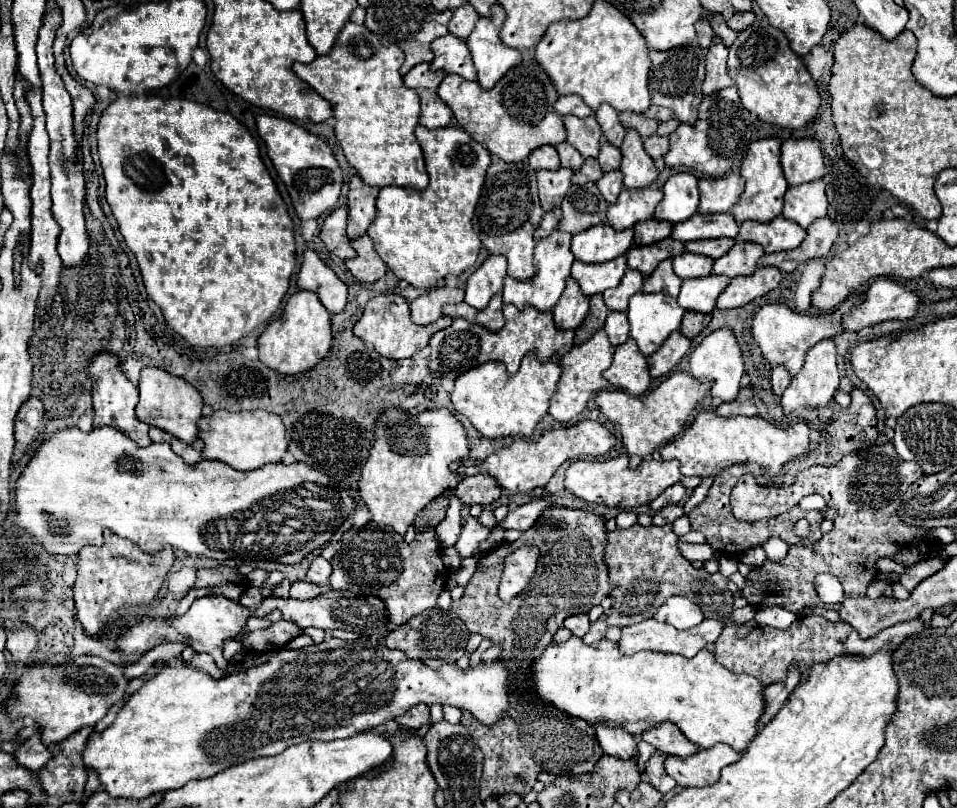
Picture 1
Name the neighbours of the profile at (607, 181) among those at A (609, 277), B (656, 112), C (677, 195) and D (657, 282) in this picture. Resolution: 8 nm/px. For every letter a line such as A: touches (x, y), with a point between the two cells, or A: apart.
A: apart
B: apart
C: apart
D: apart

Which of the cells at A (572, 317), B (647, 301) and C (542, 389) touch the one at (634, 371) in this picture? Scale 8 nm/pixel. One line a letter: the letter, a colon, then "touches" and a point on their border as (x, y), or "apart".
A: apart
B: touches (637, 346)
C: apart

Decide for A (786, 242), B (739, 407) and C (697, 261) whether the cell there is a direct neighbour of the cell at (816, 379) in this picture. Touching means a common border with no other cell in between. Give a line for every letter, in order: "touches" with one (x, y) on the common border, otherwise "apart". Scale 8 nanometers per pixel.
A: apart
B: apart
C: apart

